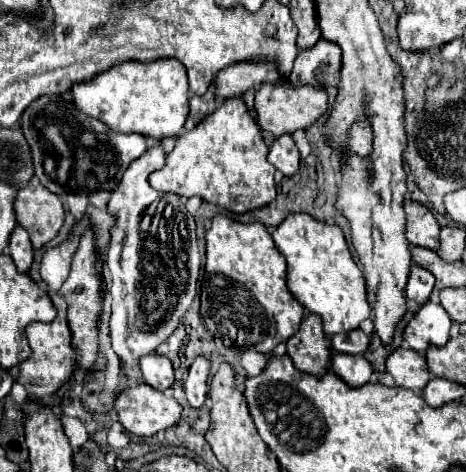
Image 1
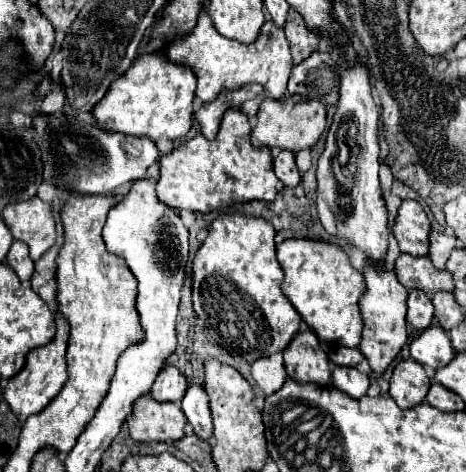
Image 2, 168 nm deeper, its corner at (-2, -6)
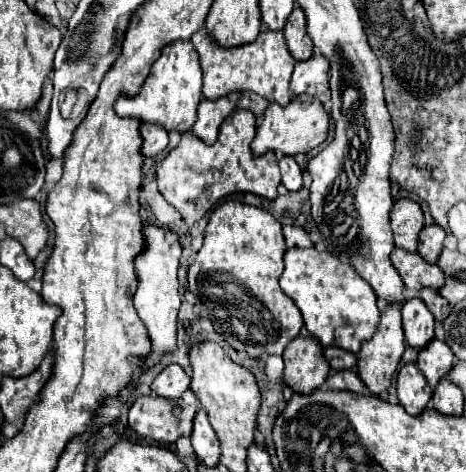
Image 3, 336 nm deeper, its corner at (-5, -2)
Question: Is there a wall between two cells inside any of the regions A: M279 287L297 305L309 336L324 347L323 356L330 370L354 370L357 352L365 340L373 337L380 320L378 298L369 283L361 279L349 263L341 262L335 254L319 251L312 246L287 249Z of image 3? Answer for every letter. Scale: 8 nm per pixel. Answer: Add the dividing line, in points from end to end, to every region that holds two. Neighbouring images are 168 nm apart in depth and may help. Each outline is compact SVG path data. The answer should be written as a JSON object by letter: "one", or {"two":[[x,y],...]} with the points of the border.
{"A":{"two":[[324,348],[329,345],[338,346],[355,354]]}}

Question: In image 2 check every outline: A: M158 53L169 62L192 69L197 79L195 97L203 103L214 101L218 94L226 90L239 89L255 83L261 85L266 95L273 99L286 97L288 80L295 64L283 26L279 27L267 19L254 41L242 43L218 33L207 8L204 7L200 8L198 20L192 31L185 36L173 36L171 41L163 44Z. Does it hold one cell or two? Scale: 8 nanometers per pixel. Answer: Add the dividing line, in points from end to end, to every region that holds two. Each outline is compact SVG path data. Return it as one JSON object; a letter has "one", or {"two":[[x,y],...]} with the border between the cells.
{"A":"one"}

